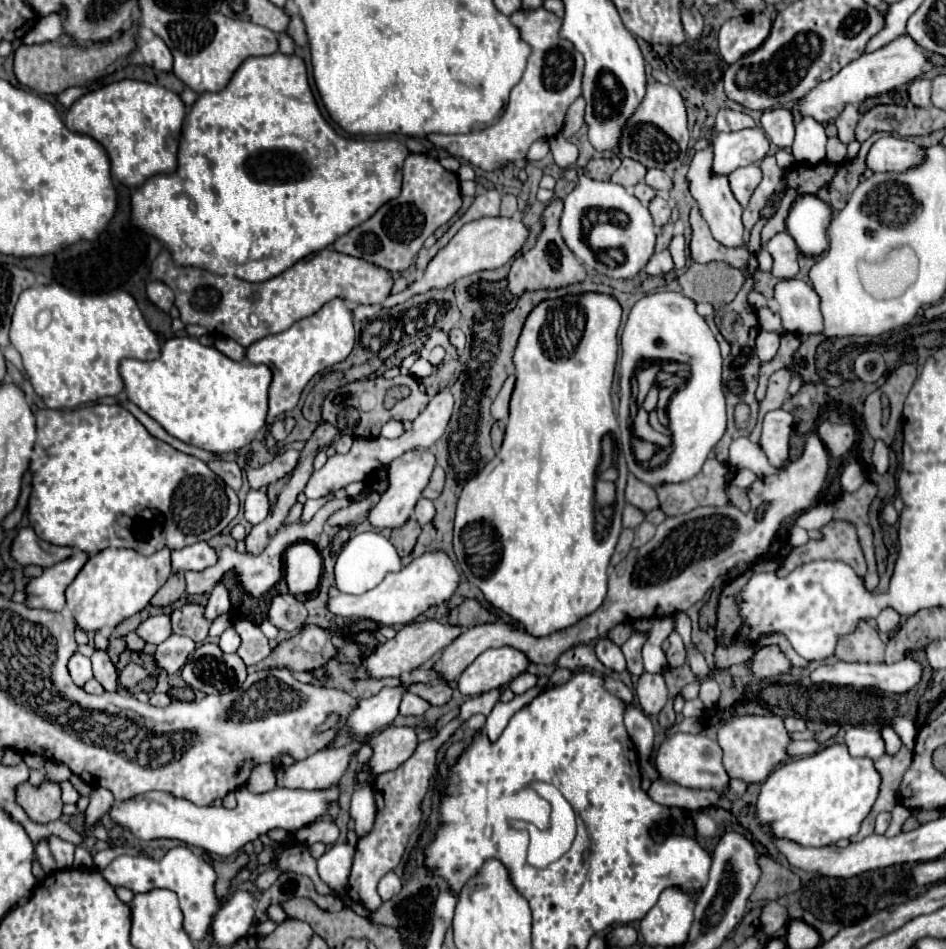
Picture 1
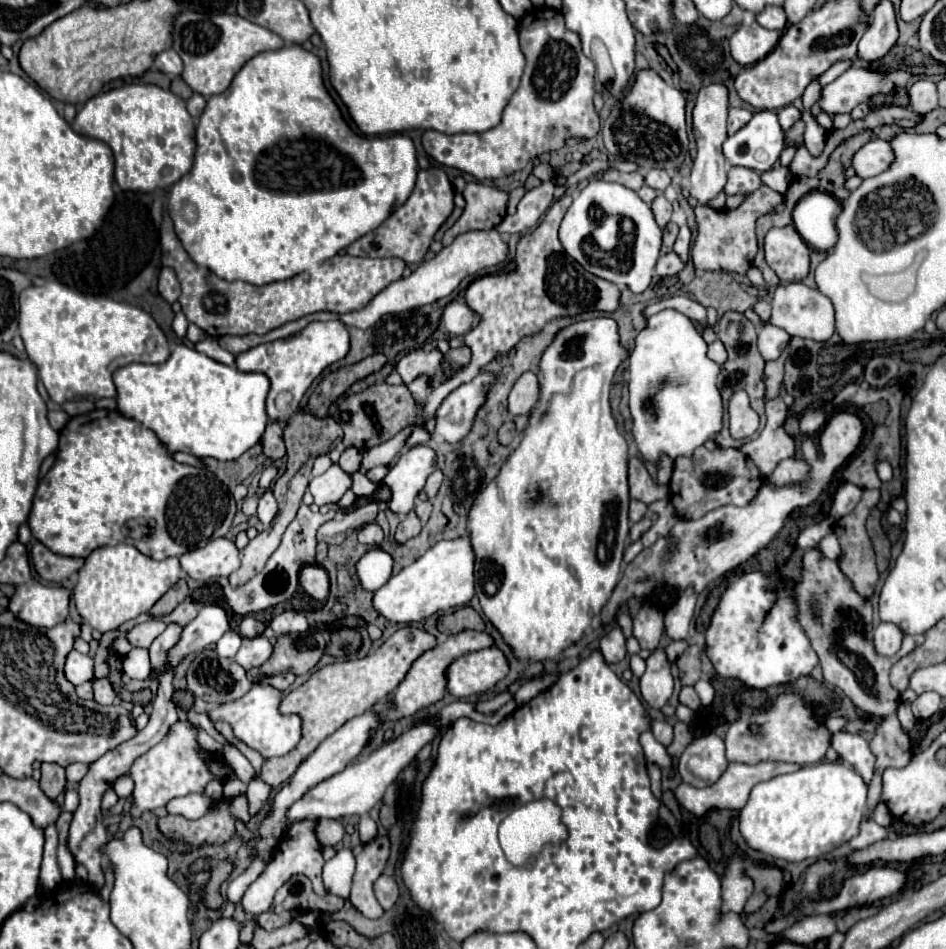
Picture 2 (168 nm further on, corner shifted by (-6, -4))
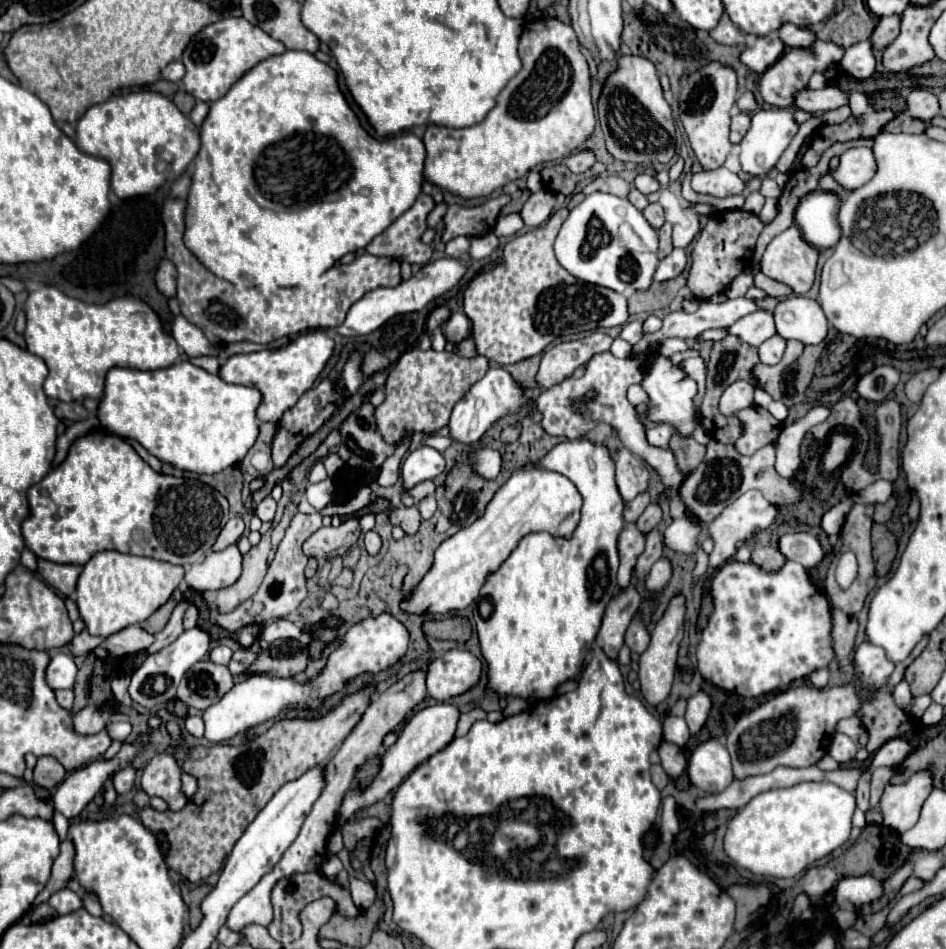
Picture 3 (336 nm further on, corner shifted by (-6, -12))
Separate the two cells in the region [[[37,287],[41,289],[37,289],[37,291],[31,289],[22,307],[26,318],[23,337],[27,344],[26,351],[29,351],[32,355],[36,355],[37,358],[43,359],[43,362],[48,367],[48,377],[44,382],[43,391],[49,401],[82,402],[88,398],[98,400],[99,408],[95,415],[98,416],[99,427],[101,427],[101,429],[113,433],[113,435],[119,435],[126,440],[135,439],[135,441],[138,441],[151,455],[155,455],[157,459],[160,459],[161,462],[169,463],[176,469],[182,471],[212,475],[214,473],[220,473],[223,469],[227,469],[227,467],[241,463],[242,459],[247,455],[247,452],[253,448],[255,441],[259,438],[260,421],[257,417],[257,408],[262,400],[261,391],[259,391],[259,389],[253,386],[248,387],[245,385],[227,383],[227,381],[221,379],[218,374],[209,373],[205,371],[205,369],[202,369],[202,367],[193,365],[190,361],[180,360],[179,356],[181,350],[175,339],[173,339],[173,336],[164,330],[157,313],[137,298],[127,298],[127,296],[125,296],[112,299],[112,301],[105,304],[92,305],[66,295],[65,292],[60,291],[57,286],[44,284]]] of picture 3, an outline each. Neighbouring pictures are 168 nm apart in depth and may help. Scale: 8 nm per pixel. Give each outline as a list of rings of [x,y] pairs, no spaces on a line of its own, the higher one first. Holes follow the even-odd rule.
[[[39,285],[41,289],[31,289],[22,310],[26,318],[23,337],[26,351],[43,359],[48,367],[48,377],[43,391],[51,402],[82,402],[103,397],[107,373],[114,367],[131,368],[139,371],[164,369],[179,360],[181,350],[173,336],[164,330],[159,317],[151,307],[137,298],[115,298],[105,304],[92,305],[70,297],[57,286]]]
[[[179,359],[169,367],[154,371],[114,367],[106,375],[103,397],[98,400],[99,408],[95,415],[101,429],[126,440],[135,439],[161,462],[182,471],[212,475],[238,465],[253,448],[260,433],[257,408],[261,400],[259,389],[227,383],[220,375]]]

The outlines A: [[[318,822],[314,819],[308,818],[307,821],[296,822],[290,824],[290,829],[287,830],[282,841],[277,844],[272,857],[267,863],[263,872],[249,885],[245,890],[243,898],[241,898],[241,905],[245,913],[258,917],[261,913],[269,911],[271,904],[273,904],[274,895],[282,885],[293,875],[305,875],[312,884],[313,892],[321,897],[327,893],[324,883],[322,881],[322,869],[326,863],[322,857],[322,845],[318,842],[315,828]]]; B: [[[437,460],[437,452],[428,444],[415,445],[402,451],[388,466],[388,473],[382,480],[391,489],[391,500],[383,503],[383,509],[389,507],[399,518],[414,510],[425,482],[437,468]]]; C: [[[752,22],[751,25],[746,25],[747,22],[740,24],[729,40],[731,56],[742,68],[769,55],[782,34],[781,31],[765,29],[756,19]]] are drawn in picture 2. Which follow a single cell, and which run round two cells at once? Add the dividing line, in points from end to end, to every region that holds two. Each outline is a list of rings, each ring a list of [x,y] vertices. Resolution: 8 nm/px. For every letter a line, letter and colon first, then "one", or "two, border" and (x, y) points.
A: one
B: one
C: one

